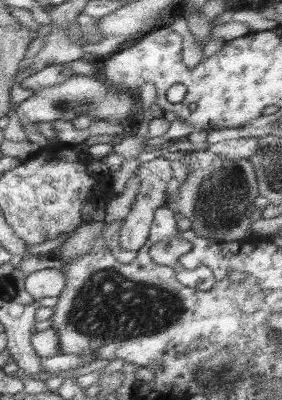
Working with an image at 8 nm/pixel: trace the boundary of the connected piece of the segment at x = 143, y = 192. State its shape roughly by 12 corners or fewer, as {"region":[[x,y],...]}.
{"region":[[142,162],[139,188],[118,233],[118,248],[135,254],[165,206],[171,163]]}

